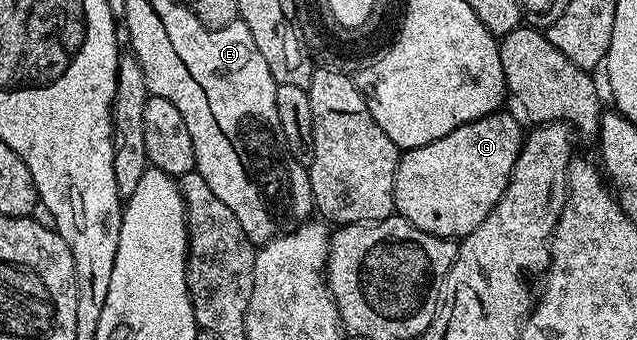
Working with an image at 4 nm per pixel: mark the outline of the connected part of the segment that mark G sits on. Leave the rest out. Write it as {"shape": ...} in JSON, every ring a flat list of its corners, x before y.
{"shape":[[496,111,489,117,482,117,479,121,470,121,468,125,454,129,447,137,437,139,433,143,425,143,416,149,406,150,400,156,399,166,395,172,395,207,398,216,404,217,409,223,413,223,421,231,432,233,435,237,450,237,452,239,462,239,468,237,477,226,488,217,493,211,495,204,502,199,503,193,507,190,507,184,511,178,511,172,515,166,515,160,519,158,519,149,523,146,525,140,524,130,519,130,519,125,510,117,509,114,503,113,504,111]]}

